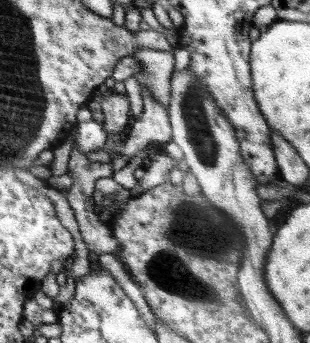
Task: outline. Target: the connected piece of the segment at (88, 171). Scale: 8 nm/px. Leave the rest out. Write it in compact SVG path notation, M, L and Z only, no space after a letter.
M73 131L71 136L74 138L74 143L70 153L70 162L68 162L68 171L66 174L72 178L72 185L66 190L65 195L72 210L74 210L74 216L76 218L76 222L78 222L82 240L86 243L90 253L97 255L116 253L119 249L116 237L113 235L113 232L106 223L100 222L98 218L98 206L94 203L94 199L92 198L92 194L94 194L95 191L96 180L104 177L111 177L114 174L112 164L98 164L90 162L90 160L87 159L87 156L82 155L82 153L77 149L77 144L75 144L77 131Z

